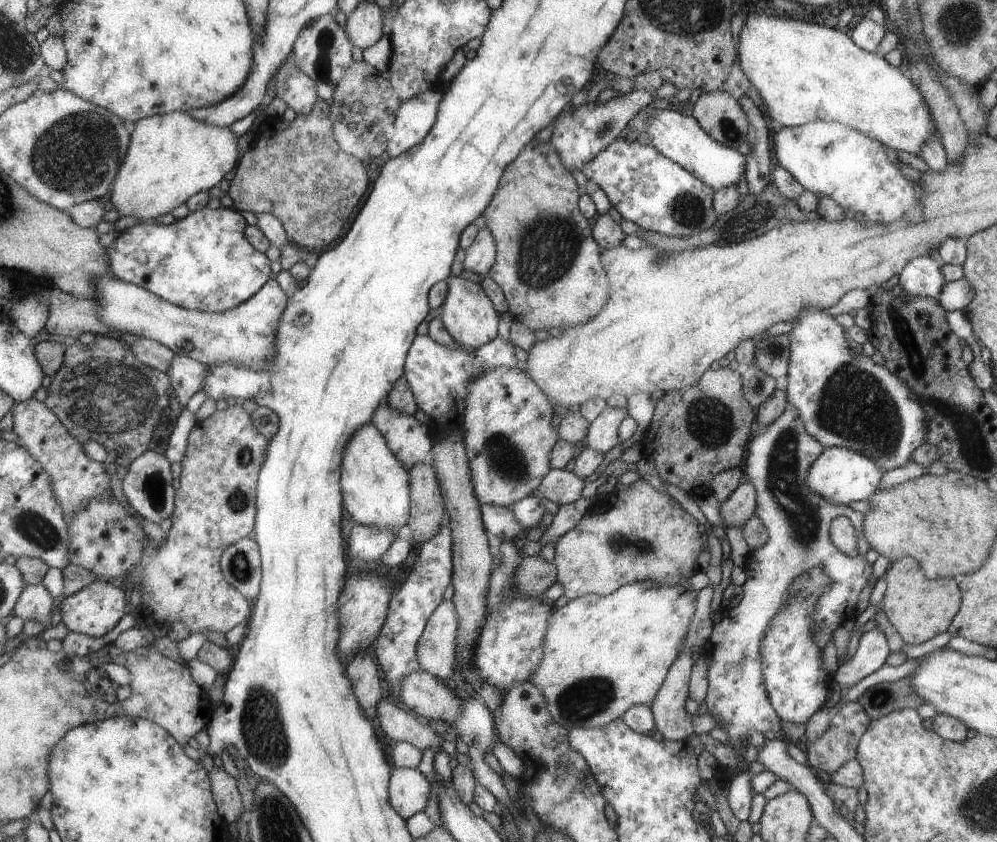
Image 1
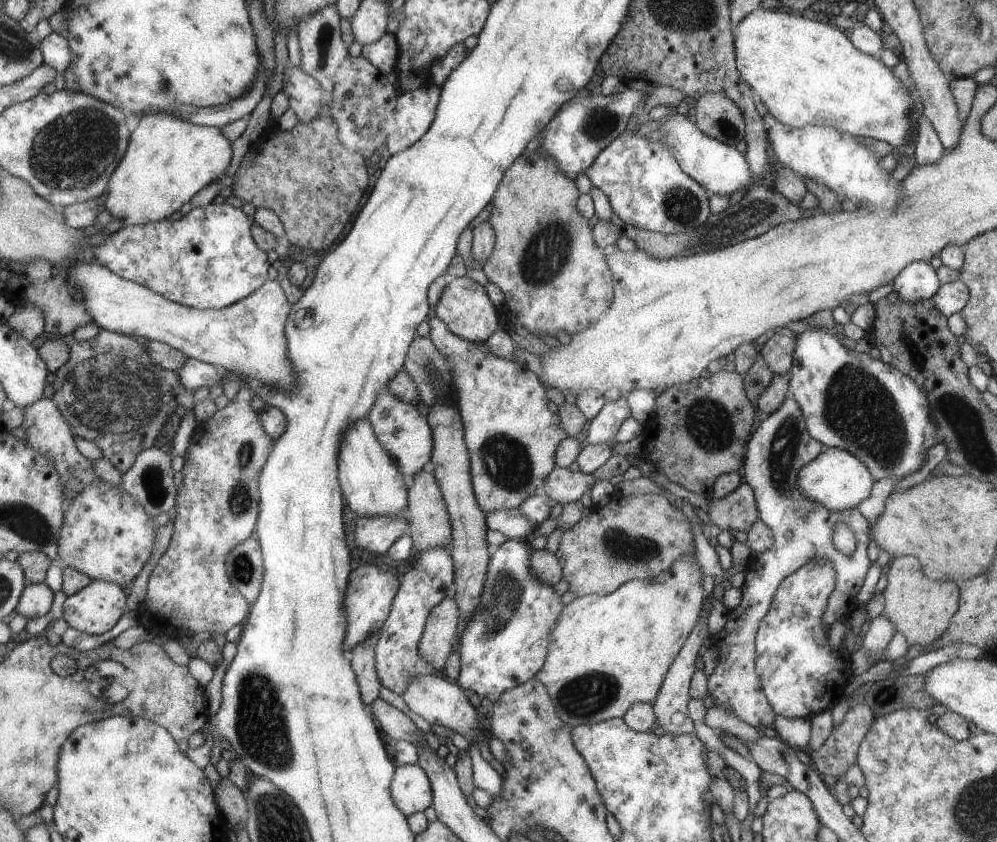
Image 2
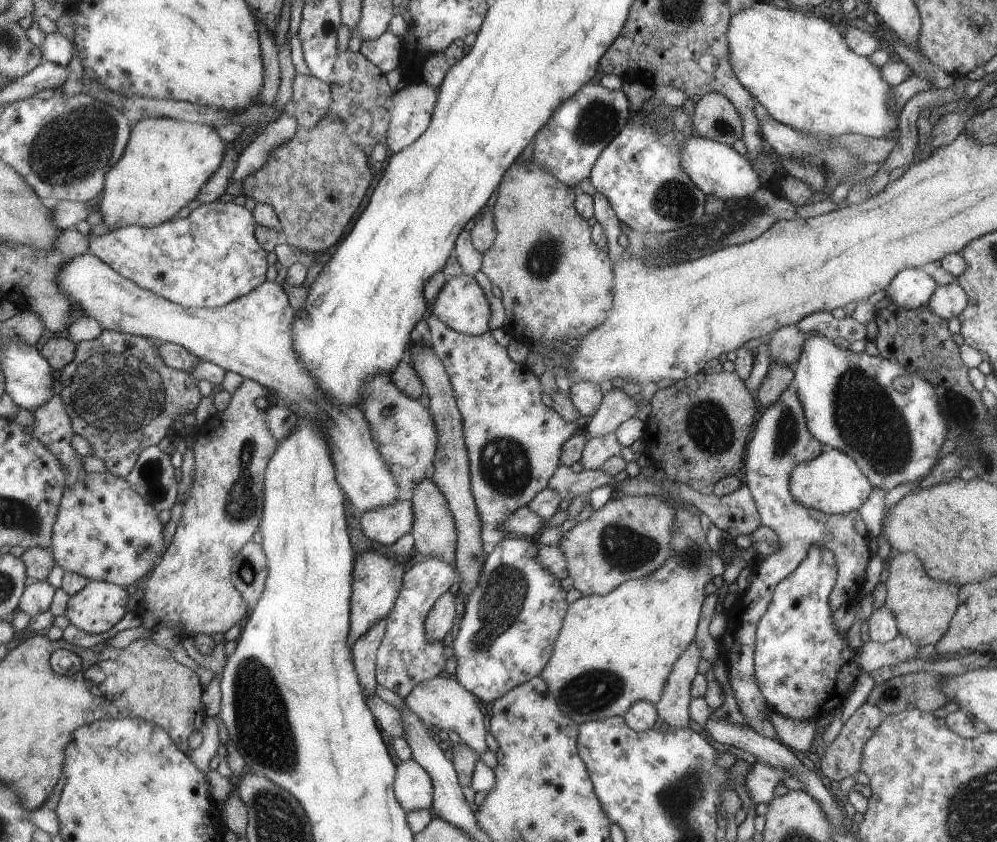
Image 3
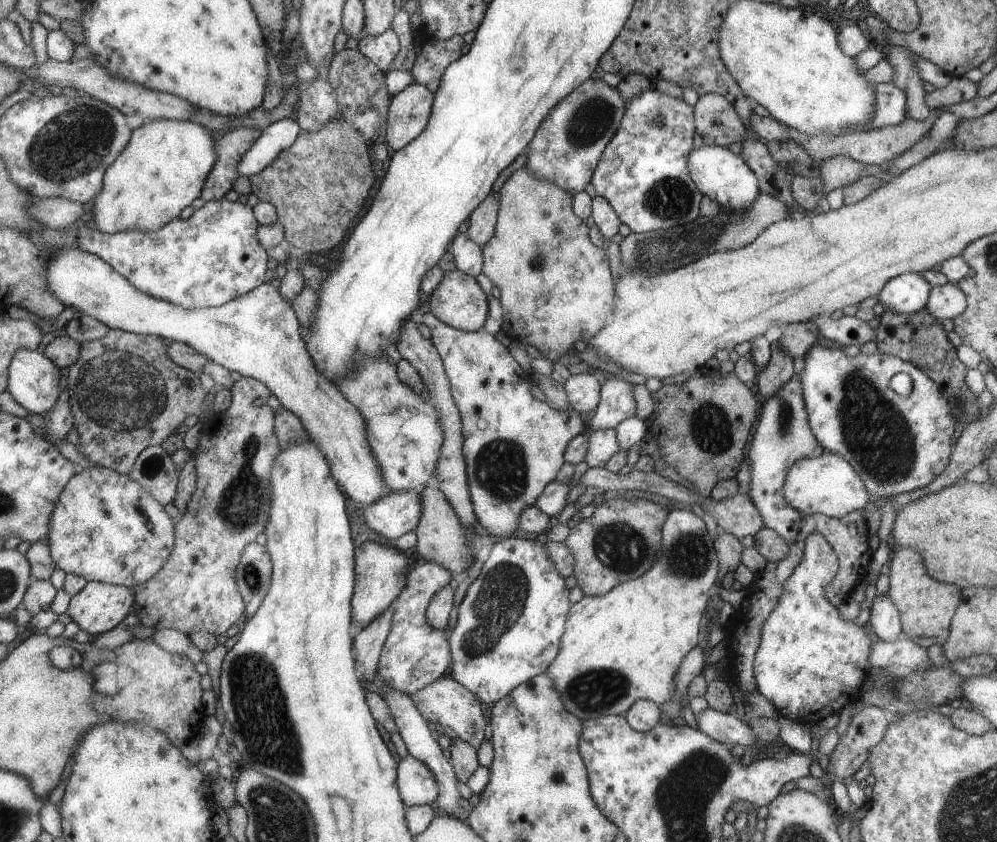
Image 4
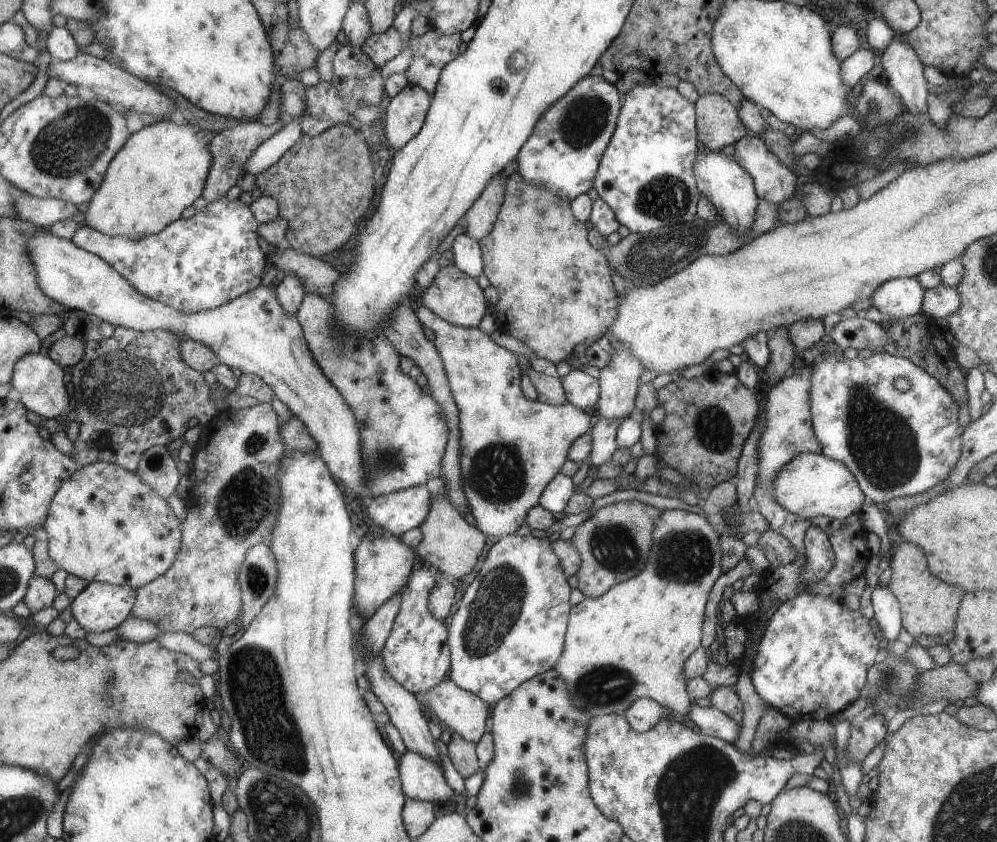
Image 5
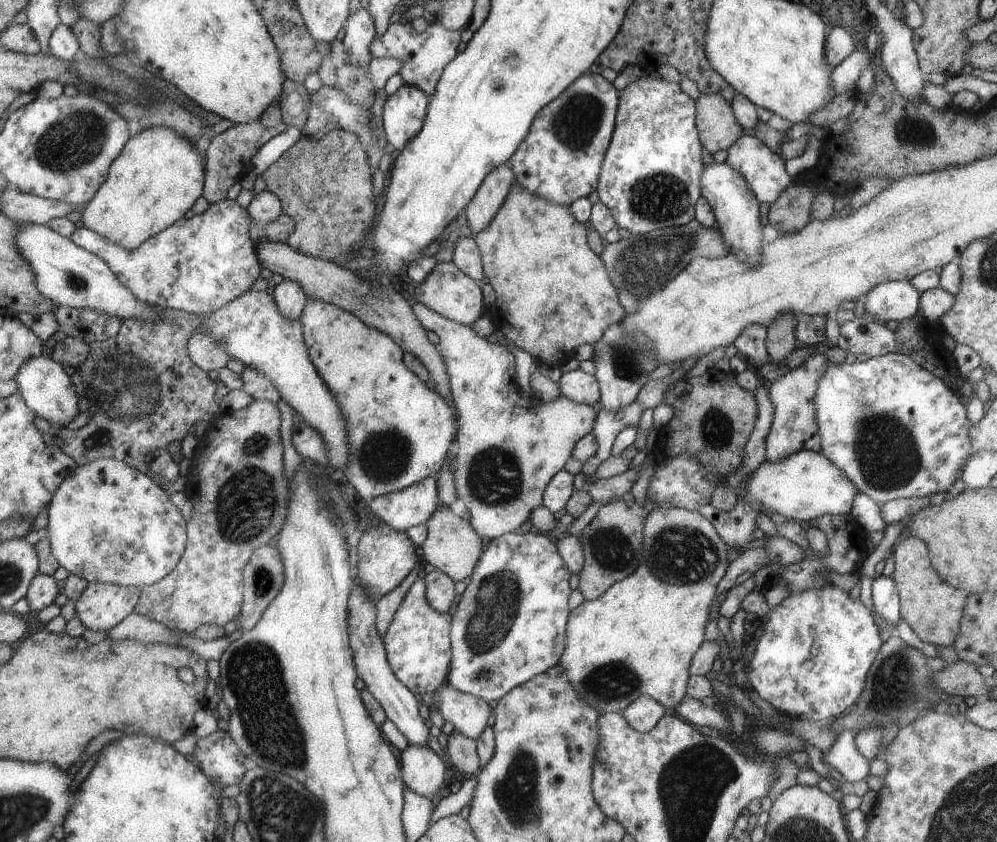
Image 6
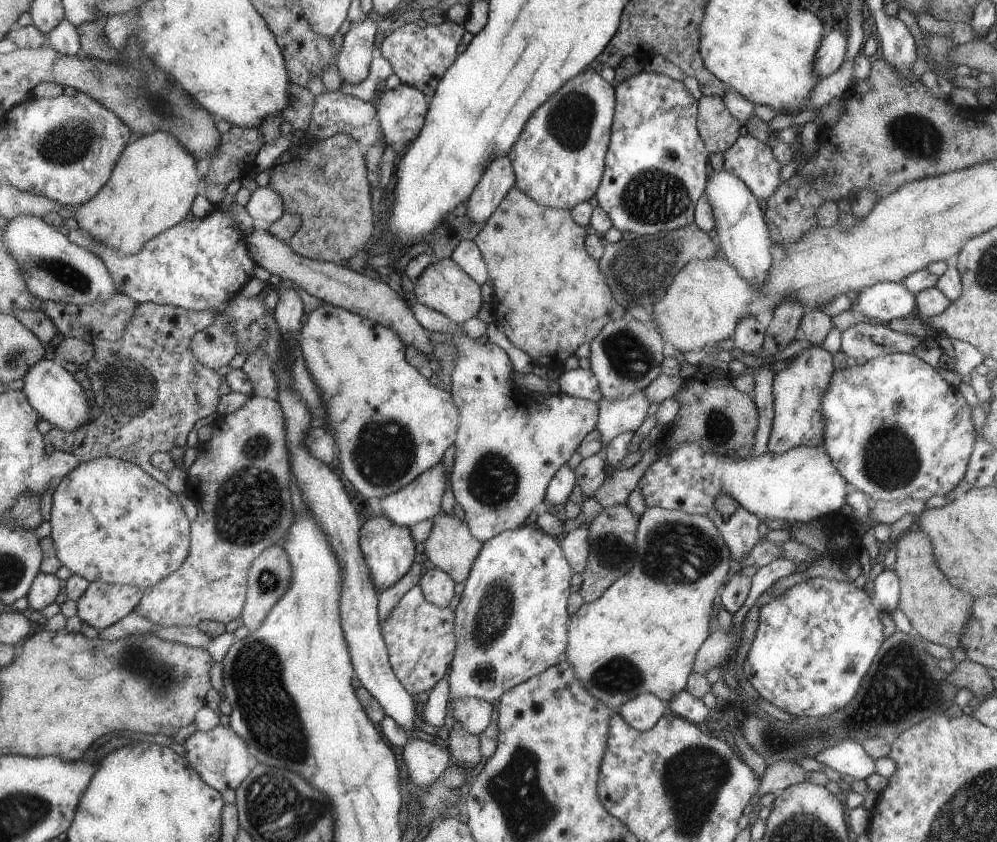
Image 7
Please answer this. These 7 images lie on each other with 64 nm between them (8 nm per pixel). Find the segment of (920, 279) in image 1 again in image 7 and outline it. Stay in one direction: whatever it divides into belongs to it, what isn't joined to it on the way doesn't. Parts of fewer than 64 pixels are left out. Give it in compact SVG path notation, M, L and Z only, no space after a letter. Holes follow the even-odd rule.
M877 283L863 288L852 296L849 310L858 320L888 323L893 318L903 318L914 313L916 295L903 284Z

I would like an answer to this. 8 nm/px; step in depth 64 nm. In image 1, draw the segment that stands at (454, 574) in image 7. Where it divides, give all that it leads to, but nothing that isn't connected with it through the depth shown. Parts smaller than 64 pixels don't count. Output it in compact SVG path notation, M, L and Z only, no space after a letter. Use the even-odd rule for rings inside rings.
M421 463L407 470L411 489L411 518L408 527L415 542L424 543L436 535L444 520L444 498L440 491L436 469Z

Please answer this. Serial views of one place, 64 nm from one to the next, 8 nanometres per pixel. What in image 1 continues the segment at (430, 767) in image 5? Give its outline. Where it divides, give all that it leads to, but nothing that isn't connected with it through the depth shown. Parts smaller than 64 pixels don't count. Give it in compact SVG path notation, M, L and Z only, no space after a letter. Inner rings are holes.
M393 768L389 780L389 804L404 819L423 811L430 796L430 784L417 768Z

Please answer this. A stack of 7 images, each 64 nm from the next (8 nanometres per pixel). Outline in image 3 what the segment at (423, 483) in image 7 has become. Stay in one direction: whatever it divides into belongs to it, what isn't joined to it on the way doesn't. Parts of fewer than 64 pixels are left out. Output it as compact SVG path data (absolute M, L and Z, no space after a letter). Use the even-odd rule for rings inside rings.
M408 494L391 503L360 514L359 528L367 540L383 546L393 544L413 526L413 508Z

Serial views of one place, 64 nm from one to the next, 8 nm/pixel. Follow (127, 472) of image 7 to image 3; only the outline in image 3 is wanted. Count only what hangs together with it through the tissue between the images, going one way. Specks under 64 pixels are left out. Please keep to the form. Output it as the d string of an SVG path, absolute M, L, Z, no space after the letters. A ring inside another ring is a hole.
M109 468L103 472L89 472L83 480L67 488L64 499L61 500L61 510L51 544L56 564L61 568L82 574L92 581L107 581L122 587L133 587L135 580L151 570L161 548L161 522L157 520L155 510L145 504L141 496L118 473L110 472Z

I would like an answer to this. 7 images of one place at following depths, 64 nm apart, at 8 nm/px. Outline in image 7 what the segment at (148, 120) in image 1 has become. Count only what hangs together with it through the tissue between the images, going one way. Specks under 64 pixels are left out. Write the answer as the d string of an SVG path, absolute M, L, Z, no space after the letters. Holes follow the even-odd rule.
M153 132L147 136L138 136L134 142L127 144L124 148L107 186L87 204L81 205L75 212L75 220L81 229L91 232L97 244L117 250L123 256L133 256L153 236L167 231L168 228L185 219L199 186L198 166L199 162L195 162L195 158L189 154L188 149L169 134Z

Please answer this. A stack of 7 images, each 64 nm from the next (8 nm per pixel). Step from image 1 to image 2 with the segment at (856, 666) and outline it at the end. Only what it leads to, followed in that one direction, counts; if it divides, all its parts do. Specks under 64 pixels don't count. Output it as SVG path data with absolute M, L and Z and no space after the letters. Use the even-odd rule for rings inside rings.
M883 612L877 614L870 621L860 648L865 650L865 656L871 660L871 664L883 658L883 652L885 652L885 648L887 648L893 634L895 634L895 628L893 628L893 624L887 620L887 616Z

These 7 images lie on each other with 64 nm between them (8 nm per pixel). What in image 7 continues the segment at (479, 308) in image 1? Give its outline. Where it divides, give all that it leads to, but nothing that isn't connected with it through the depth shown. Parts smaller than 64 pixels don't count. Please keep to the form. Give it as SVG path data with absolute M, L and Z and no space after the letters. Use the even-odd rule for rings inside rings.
M450 258L434 259L429 262L429 266L414 281L414 287L410 294L412 301L428 306L458 324L476 316L479 306L483 306L481 297L479 286L473 282L472 277Z

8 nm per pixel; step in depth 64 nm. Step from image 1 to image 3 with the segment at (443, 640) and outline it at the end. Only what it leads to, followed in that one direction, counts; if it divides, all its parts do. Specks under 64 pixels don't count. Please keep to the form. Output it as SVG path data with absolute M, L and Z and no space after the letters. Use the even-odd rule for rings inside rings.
M447 591L436 600L424 620L428 636L441 641L447 638L445 634L453 626L453 616L455 616L455 598L454 594Z

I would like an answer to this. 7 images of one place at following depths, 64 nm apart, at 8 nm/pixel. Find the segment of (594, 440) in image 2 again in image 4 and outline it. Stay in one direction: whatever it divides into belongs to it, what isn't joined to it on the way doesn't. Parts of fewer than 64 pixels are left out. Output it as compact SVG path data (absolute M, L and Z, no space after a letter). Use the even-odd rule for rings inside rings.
M606 373L604 376L604 383L600 386L600 402L586 417L592 431L614 428L621 420L633 416L636 410L631 394L635 385L614 374Z

